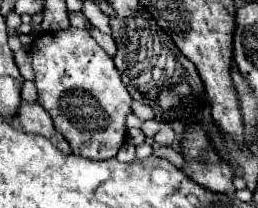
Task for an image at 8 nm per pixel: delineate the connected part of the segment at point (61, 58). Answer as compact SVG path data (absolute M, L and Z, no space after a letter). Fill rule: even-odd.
M69 27L57 33L39 35L31 45L33 55L33 71L35 71L35 85L39 89L39 105L51 115L55 129L69 141L75 155L93 161L107 161L117 155L125 141L125 115L131 113L131 95L127 93L121 73L117 71L113 59L97 45L85 29ZM83 107L93 109L93 113L85 113Z

